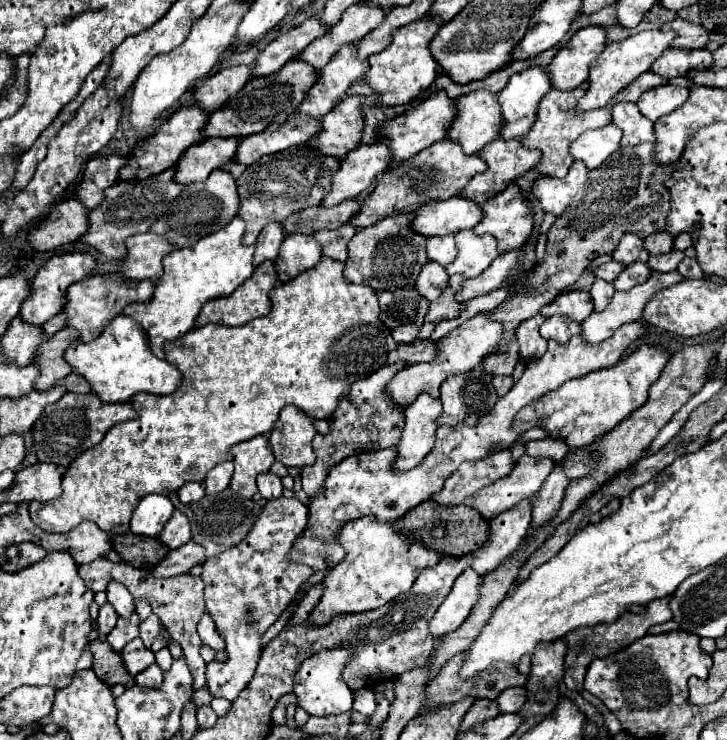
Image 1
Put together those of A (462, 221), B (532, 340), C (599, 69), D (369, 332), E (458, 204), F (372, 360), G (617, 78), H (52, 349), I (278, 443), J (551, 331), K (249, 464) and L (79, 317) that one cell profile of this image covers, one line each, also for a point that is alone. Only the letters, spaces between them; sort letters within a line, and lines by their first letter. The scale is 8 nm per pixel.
A E
B
C G
D F
H
I
J
K
L

